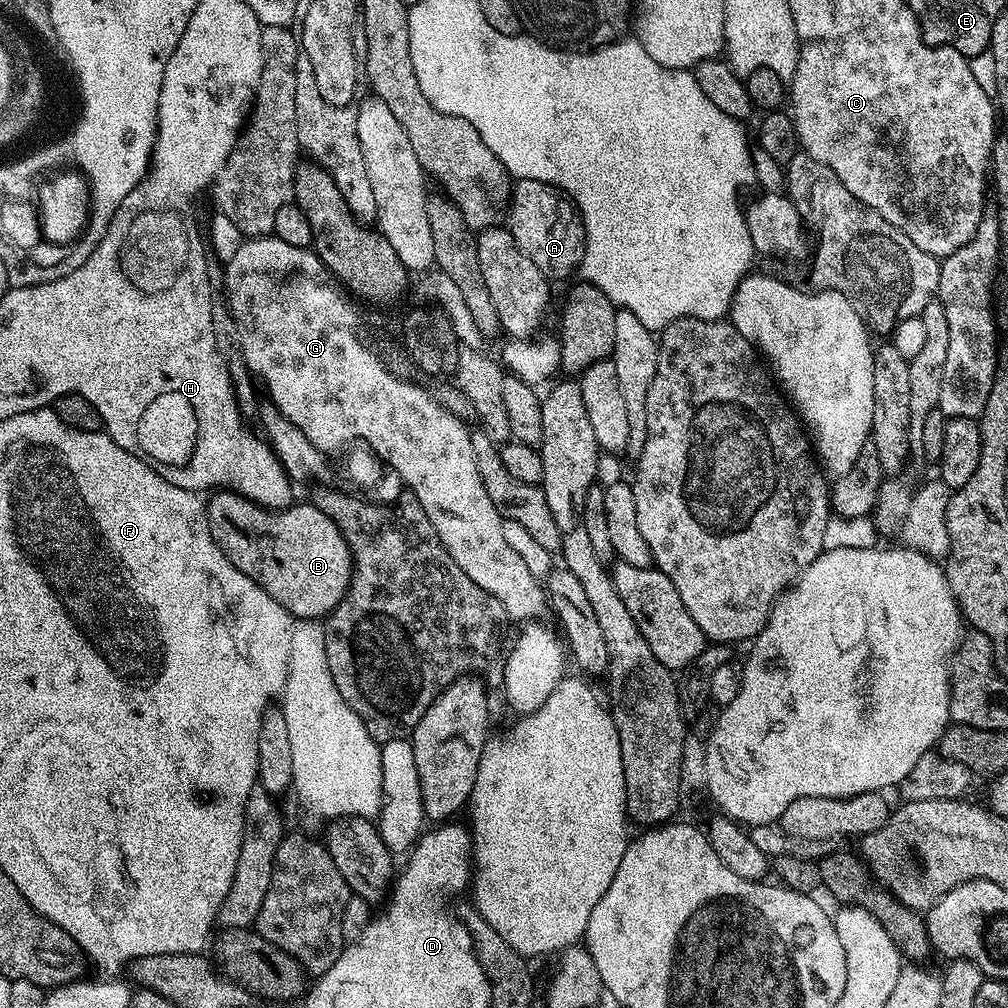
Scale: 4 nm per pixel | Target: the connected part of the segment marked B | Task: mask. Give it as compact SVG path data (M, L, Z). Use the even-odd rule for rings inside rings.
M231 490L213 491L207 501L210 534L222 554L226 554L235 568L242 570L246 578L250 578L270 594L297 621L319 621L333 612L338 602L342 602L348 592L348 583L352 581L352 552L348 549L346 538L342 538L338 526L333 520L326 518L326 514L322 514L315 503L293 502L287 508L273 510L255 504Z

